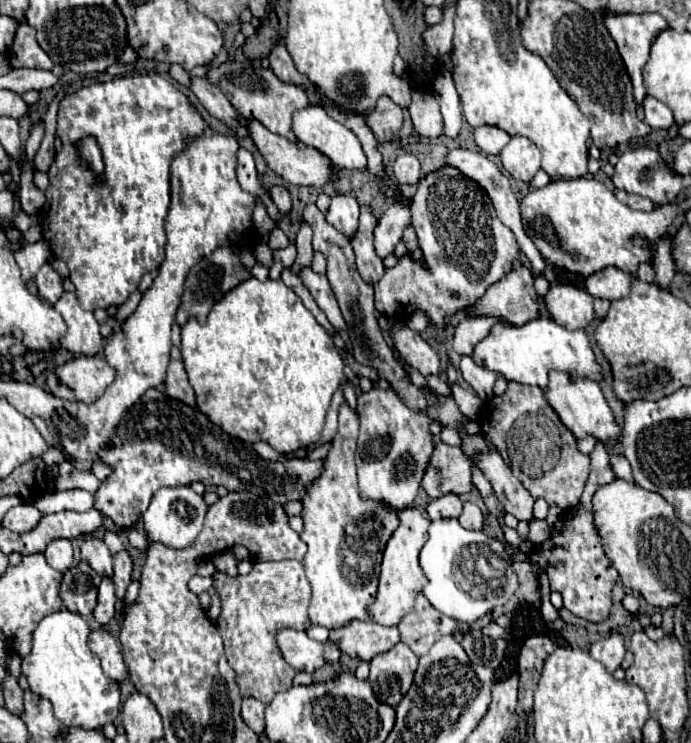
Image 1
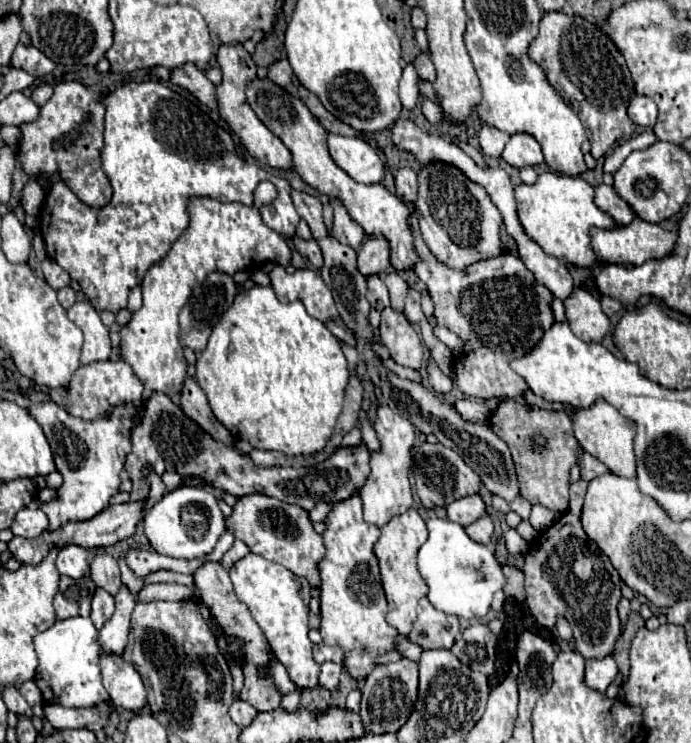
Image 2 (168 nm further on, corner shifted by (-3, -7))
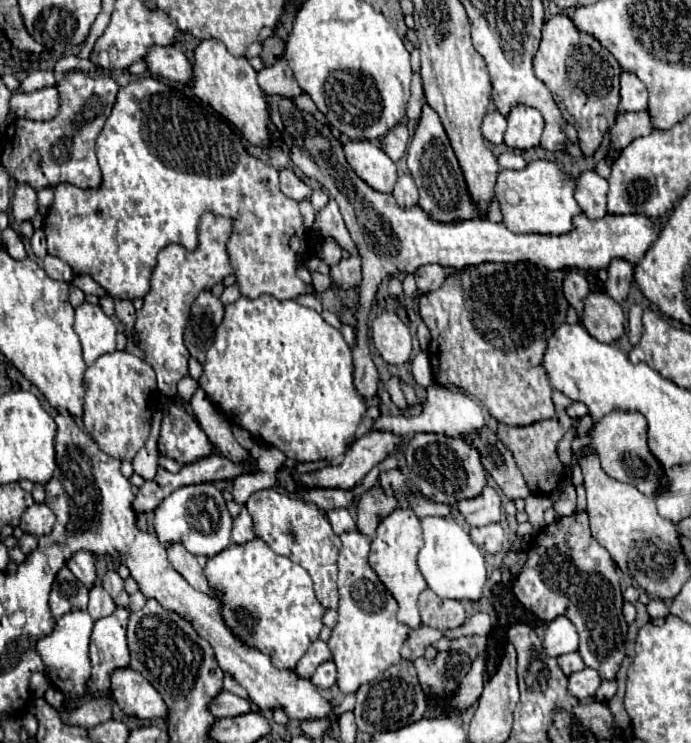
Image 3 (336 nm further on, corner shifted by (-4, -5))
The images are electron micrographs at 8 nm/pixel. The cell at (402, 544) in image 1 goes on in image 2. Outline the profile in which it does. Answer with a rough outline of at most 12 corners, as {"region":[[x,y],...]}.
{"region":[[415,508],[393,516],[373,552],[387,622],[409,636],[427,584],[417,550],[427,526]]}

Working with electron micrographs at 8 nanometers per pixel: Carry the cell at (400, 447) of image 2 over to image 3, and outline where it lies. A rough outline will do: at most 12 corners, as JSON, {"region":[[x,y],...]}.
{"region":[[374,484],[360,498],[356,528],[374,536],[376,526],[400,506]]}

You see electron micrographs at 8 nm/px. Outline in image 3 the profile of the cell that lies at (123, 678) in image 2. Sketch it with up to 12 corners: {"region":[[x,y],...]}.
{"region":[[116,668],[110,690],[136,718],[164,718],[166,704],[132,668]]}

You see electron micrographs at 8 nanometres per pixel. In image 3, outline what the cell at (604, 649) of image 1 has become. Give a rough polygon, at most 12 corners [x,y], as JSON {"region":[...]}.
{"region":[[584,668],[568,678],[572,696],[594,696],[602,684],[600,672]]}

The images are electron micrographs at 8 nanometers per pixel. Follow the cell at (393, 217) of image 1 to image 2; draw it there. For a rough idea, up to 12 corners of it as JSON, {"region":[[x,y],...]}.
{"region":[[365,238],[357,252],[363,276],[389,270],[389,252],[383,240]]}

